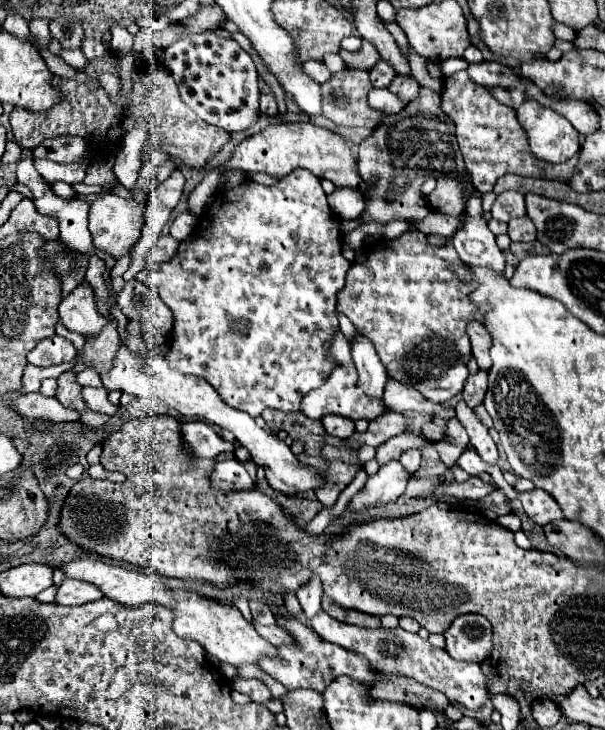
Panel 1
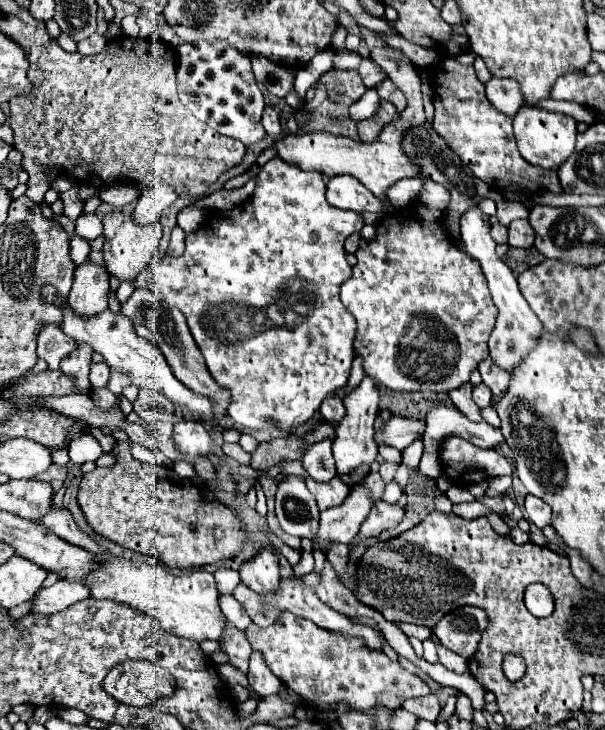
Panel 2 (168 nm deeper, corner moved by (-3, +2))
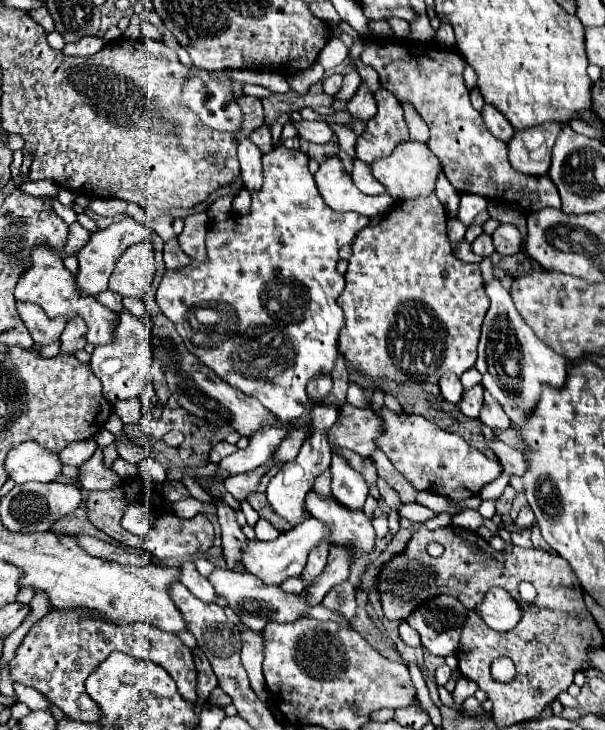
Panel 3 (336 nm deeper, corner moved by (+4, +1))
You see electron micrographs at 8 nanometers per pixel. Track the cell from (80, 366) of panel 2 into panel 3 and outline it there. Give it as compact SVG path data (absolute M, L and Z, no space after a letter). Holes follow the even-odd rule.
M82 317L70 319L66 329L64 329L64 333L60 335L60 339L62 339L60 353L62 355L72 355L74 351L84 349L84 345L86 345L86 331L88 329L86 329L86 323L84 323Z

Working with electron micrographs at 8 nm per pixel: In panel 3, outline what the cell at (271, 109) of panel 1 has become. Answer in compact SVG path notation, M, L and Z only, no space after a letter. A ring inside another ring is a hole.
M262 125L258 127L258 131L254 131L254 135L250 135L252 143L262 151L262 153L270 153L274 147L272 147L272 139L270 139L270 129L268 125Z

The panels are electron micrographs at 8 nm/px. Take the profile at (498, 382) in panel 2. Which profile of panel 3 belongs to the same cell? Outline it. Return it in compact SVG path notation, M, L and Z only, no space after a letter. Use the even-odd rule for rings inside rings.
M490 393L484 395L484 407L482 407L478 419L480 419L484 425L488 425L490 429L502 429L502 431L506 431L506 429L512 427L512 423L506 419L506 413L498 407L498 403L494 403L494 401L490 399Z

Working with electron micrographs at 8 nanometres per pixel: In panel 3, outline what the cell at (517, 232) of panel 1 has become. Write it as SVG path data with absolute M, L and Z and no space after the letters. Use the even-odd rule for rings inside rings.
M500 225L494 233L492 233L492 243L494 243L494 249L496 253L500 255L514 255L520 251L520 231L514 227L514 225Z

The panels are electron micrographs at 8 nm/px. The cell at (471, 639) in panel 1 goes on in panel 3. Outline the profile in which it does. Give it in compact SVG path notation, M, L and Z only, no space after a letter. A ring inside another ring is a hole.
M436 595L422 603L406 623L420 633L422 647L432 655L454 655L460 647L460 631L466 621L462 603L448 595Z

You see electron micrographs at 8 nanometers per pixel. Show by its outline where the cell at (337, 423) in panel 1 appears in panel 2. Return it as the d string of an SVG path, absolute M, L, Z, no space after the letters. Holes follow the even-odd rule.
M329 396L329 398L321 404L319 412L321 412L321 416L323 416L325 422L337 422L337 424L339 424L339 422L343 420L343 416L345 416L343 400L341 400L341 398L333 398L333 396Z

